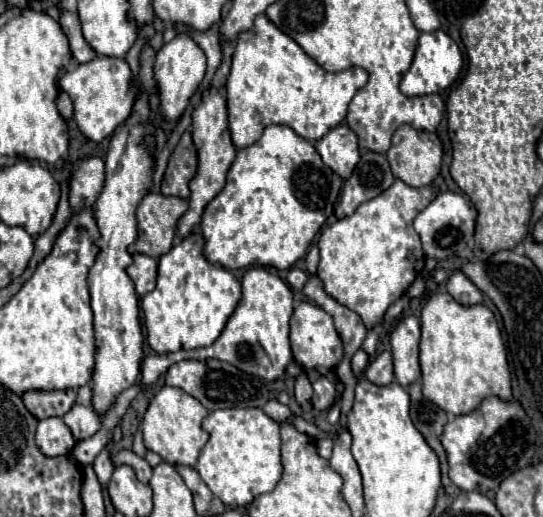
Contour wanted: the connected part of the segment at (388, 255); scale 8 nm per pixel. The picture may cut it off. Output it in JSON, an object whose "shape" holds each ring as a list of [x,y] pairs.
{"shape":[[[395,180],[393,186],[377,198],[361,204],[353,216],[347,216],[321,232],[317,244],[321,250],[317,278],[331,298],[361,316],[367,330],[373,330],[383,322],[389,304],[407,292],[423,270],[425,256],[419,234],[413,230],[413,220],[433,198],[435,186],[423,186],[419,190]]]}

